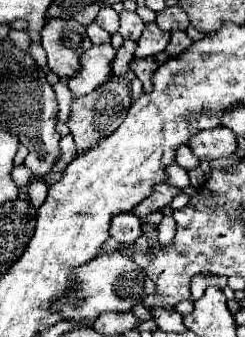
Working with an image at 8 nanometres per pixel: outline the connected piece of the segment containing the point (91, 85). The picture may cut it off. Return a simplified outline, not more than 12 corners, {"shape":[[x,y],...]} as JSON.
{"shape":[[92,45],[80,55],[80,73],[68,81],[74,99],[112,77],[116,49]]}

